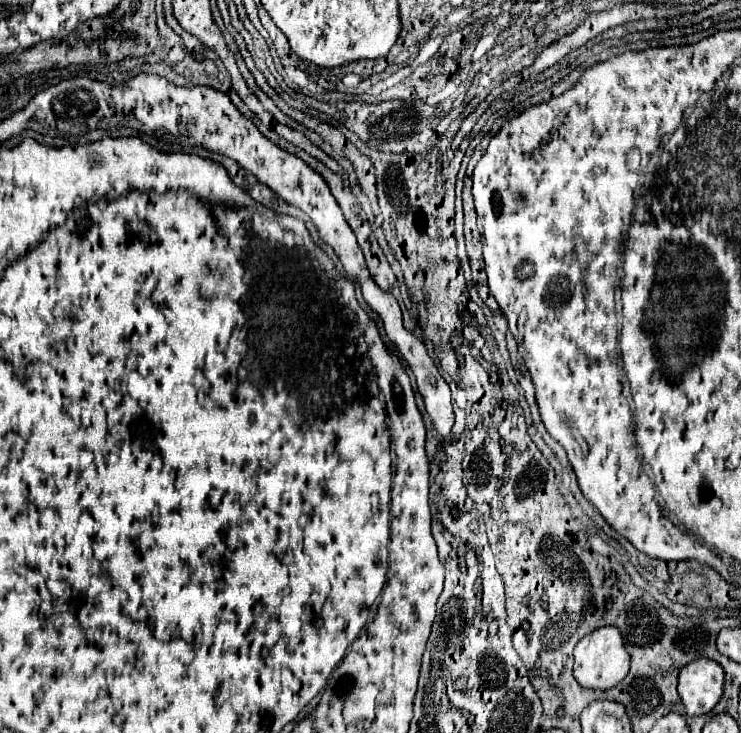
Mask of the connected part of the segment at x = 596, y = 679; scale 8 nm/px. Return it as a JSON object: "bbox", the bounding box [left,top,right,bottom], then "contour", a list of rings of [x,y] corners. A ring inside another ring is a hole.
{"bbox":[573,626,629,690],"contour":[[[615,626],[597,628],[595,632],[587,634],[583,640],[579,640],[579,644],[575,646],[573,676],[581,688],[611,690],[617,684],[621,684],[621,680],[627,676],[627,672],[629,672],[629,654],[625,650],[623,636],[619,634],[619,630]]]}

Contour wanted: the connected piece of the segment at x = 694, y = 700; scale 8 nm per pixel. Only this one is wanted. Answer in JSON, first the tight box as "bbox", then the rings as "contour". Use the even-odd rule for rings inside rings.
{"bbox":[679,660,723,716],"contour":[[[695,660],[679,672],[679,696],[687,716],[709,714],[723,696],[723,668],[717,662]]]}

